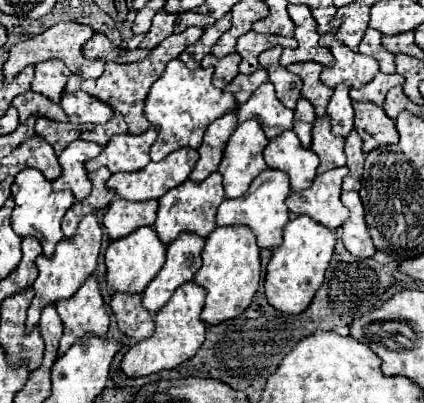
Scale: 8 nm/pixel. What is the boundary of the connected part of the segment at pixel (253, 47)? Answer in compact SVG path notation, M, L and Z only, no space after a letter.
M247 32L245 36L241 36L237 40L237 54L241 56L241 66L239 72L241 74L253 74L259 68L259 54L273 48L273 46L283 46L283 48L295 48L297 40L295 38L283 38L283 36L265 36L265 34L257 34L257 32Z

